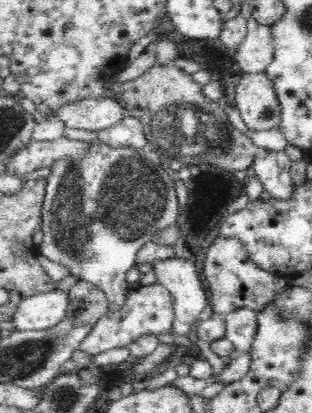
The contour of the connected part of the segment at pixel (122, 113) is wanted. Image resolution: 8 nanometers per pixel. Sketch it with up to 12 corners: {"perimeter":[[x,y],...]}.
{"perimeter":[[116,96],[64,105],[56,117],[69,128],[116,126],[126,108]]}

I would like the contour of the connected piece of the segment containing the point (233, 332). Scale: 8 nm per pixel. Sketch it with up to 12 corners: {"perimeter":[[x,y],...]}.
{"perimeter":[[240,307],[224,316],[225,338],[249,352],[256,313]]}

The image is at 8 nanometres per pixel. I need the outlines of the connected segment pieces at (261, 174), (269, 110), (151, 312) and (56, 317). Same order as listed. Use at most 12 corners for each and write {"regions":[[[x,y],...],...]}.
{"regions":[[[259,150],[252,168],[264,190],[292,201],[296,185],[285,151]],[[244,73],[235,90],[254,131],[277,128],[281,106],[266,73]],[[156,283],[109,305],[79,350],[94,357],[170,333],[171,292]],[[71,294],[24,298],[14,330],[48,330],[68,314]]]}

